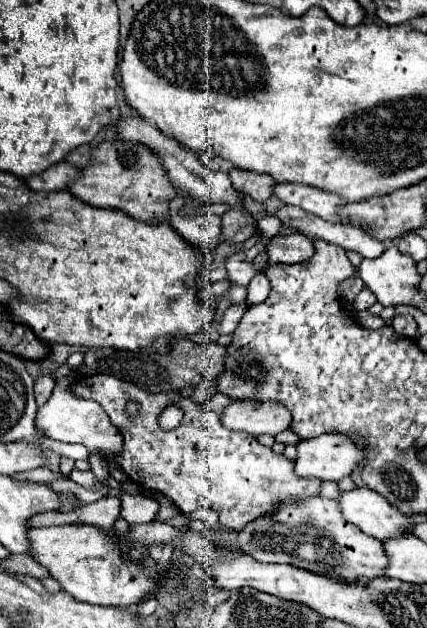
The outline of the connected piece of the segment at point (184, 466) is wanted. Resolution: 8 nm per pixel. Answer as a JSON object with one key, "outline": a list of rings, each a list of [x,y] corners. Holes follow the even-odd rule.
{"outline":[[[95,374],[81,376],[73,384],[77,398],[99,402],[109,414],[111,422],[123,436],[123,448],[117,452],[115,464],[127,474],[127,478],[145,490],[165,494],[183,514],[191,514],[199,508],[213,508],[219,514],[221,526],[241,530],[247,522],[261,514],[269,514],[279,500],[297,496],[317,496],[319,480],[301,478],[293,474],[293,462],[283,454],[275,454],[271,448],[261,446],[249,434],[235,434],[219,426],[219,418],[211,410],[203,410],[203,404],[183,398],[177,390],[149,394],[135,384],[121,382],[115,376]],[[137,400],[141,412],[137,418],[125,414],[125,402]],[[175,402],[183,408],[185,418],[179,428],[163,432],[157,424],[157,414],[163,404]]]}

